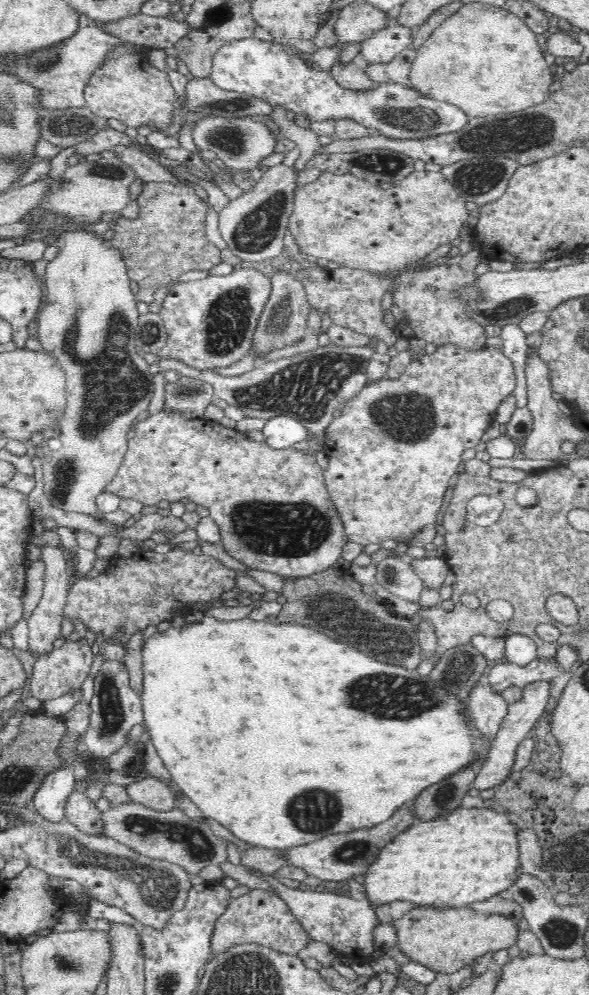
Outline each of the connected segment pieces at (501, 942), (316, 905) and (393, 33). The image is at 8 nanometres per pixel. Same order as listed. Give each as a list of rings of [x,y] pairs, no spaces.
[[[471,904],[412,906],[410,910],[391,917],[388,926],[394,930],[394,950],[439,974],[457,969],[474,956],[480,957],[485,952],[495,953],[499,949],[515,945],[519,931],[512,919],[499,914],[486,914],[480,909],[472,908]]]
[[[245,866],[248,873],[258,879],[264,880],[269,887],[274,889],[287,903],[298,917],[298,920],[306,927],[312,939],[326,943],[328,946],[338,951],[346,957],[359,956],[364,958],[375,950],[372,942],[372,928],[378,924],[372,905],[364,898],[354,899],[344,895],[329,893],[325,889],[314,888],[290,888],[282,880],[278,880],[274,873],[263,872],[256,866]]]
[[[391,23],[384,30],[376,31],[359,42],[357,55],[368,66],[388,64],[406,47],[411,46],[410,29]]]

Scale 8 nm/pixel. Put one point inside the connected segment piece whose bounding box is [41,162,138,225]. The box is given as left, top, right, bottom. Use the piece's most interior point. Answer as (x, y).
(83, 192)

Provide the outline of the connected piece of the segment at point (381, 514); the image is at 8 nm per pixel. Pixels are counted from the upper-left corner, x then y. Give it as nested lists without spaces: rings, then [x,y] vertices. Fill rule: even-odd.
[[[451,345],[438,347],[432,354],[420,355],[396,378],[381,380],[371,380],[364,386],[358,394],[354,394],[350,400],[346,401],[337,413],[332,417],[326,429],[326,470],[324,470],[325,494],[329,499],[329,504],[337,514],[337,520],[341,524],[342,530],[348,541],[358,544],[378,544],[378,542],[404,542],[408,543],[425,524],[430,524],[436,520],[436,515],[442,504],[443,494],[448,488],[448,481],[455,474],[455,471],[462,466],[462,454],[469,448],[474,448],[481,440],[485,429],[492,420],[492,414],[500,404],[500,400],[514,390],[514,371],[510,361],[502,355],[502,350],[485,346],[482,349],[458,349]]]

